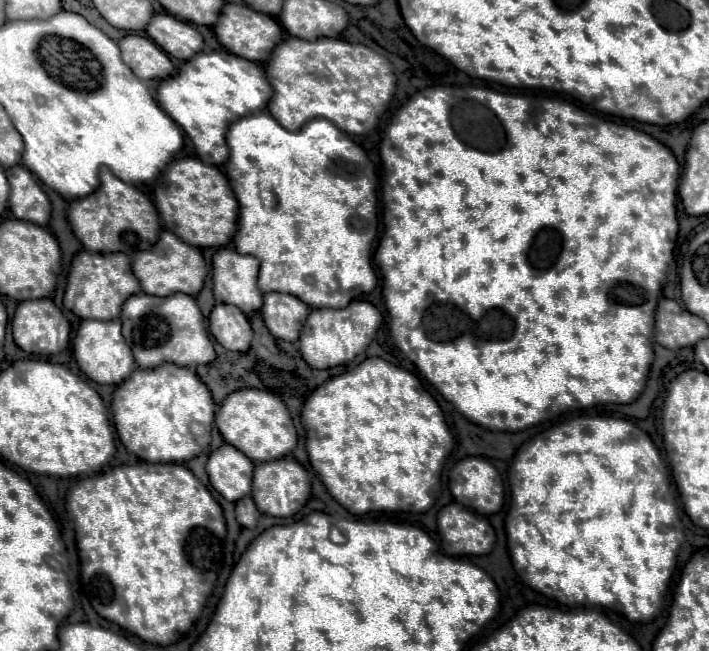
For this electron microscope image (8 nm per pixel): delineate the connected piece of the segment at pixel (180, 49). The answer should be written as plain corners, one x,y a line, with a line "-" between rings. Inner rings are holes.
154,14
146,34
154,40
166,54
178,60
190,60
202,50
202,36
198,30
170,14

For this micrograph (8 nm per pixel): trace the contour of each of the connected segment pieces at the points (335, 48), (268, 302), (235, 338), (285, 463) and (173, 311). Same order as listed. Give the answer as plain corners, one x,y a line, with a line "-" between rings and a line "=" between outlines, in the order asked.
288,36
278,48
274,48
265,72
274,88
272,106
268,104
268,110
282,126
286,126
286,130
300,130
312,118
326,118
346,134
364,136
376,128
382,110
392,100
396,90
396,76
390,60
364,44
351,43
343,38
323,37
316,42
308,42
=
280,292
264,294
262,318
268,330
272,332
272,336
278,340
296,342
308,314
310,308
296,296
280,294
=
218,302
210,314
212,336
232,352
246,352
252,342
252,328
248,318
234,306
=
282,458
272,462
256,464
252,478
252,498
260,512
276,516
276,518
288,518
294,516
306,502
308,502
308,474
294,458
=
136,294
126,300
120,314
122,336
130,346
134,360
140,368
158,368
172,362
182,368
194,368
200,364
210,364
216,358
210,336
204,328
204,316
196,306
196,300
186,294
174,294
168,298
158,298
150,294

